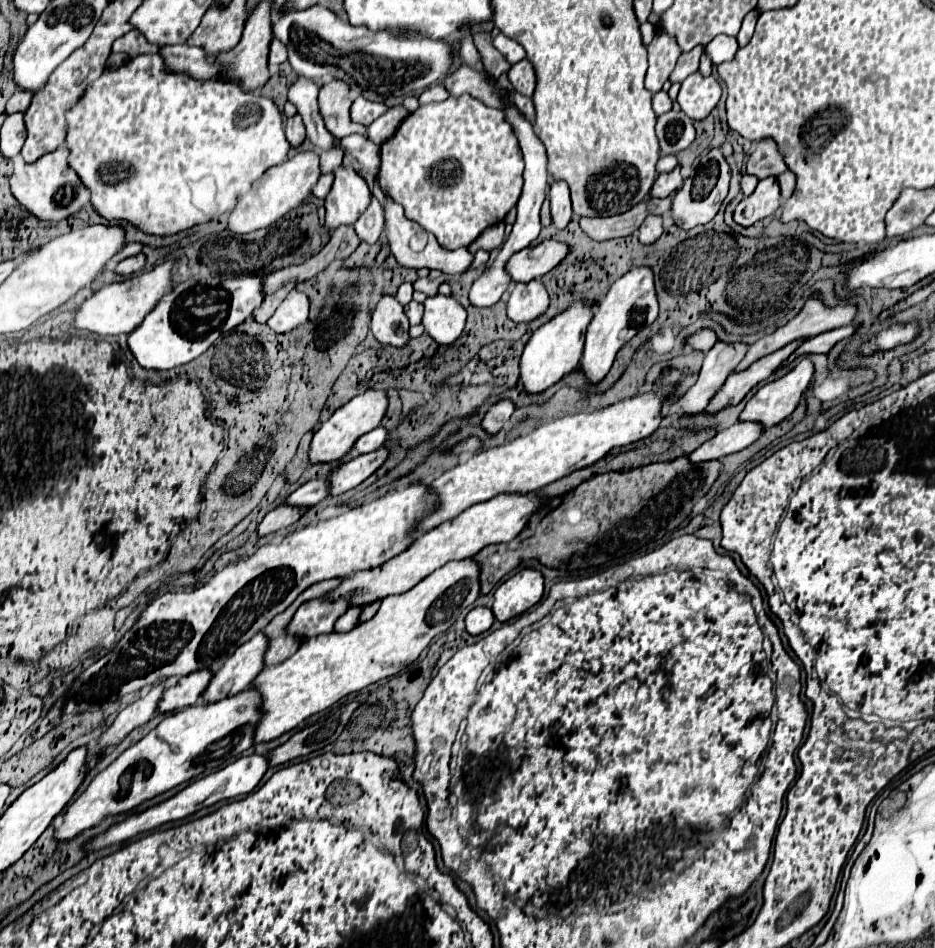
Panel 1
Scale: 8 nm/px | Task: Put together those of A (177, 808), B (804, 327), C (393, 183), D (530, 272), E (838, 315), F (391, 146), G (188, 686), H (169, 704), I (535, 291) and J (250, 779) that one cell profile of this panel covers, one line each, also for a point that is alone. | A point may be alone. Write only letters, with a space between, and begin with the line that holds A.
A J
B E
C F
D
G H
I

